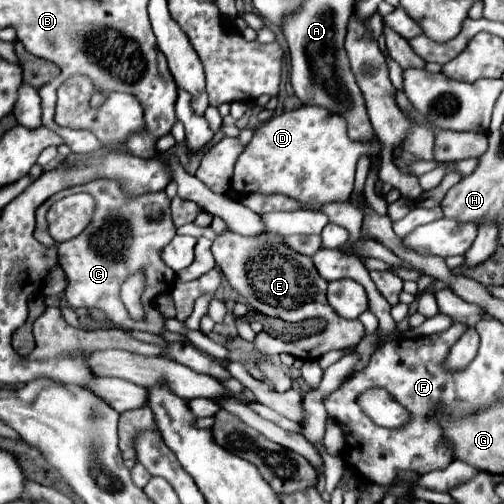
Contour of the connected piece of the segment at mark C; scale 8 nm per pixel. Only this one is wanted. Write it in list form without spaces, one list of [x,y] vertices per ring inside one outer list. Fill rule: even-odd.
[[[98,179],[86,185],[72,187],[68,191],[60,191],[52,195],[44,205],[36,209],[36,229],[34,237],[44,243],[44,245],[54,245],[54,239],[48,233],[48,223],[46,223],[46,213],[52,207],[52,203],[72,195],[72,193],[90,193],[96,199],[96,211],[92,217],[92,223],[72,241],[64,241],[58,247],[60,253],[60,267],[64,269],[68,277],[68,287],[66,287],[66,301],[72,309],[100,309],[106,313],[106,317],[122,327],[128,329],[138,329],[138,331],[148,331],[148,333],[160,333],[164,317],[158,313],[154,307],[154,299],[160,293],[168,293],[174,287],[174,271],[164,265],[160,251],[164,245],[172,241],[176,235],[176,227],[172,225],[170,217],[170,199],[166,197],[164,191],[160,193],[148,193],[142,197],[126,199],[118,187],[116,181],[110,179]],[[134,273],[144,273],[144,293],[142,293],[142,303],[146,311],[154,311],[154,315],[144,315],[144,319],[136,321],[128,315],[124,303],[120,301],[120,287],[122,283],[134,275]]]

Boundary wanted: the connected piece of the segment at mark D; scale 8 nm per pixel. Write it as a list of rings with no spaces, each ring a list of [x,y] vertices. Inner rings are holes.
[[[302,105],[300,109],[286,111],[278,117],[272,117],[262,127],[254,131],[254,137],[246,145],[244,153],[238,157],[232,177],[232,189],[238,195],[244,193],[284,193],[302,201],[308,209],[318,209],[330,201],[346,201],[354,189],[354,171],[360,155],[380,155],[380,141],[376,145],[360,145],[360,141],[352,141],[344,129],[344,121],[340,117],[332,117],[328,109],[320,109],[318,105]]]

